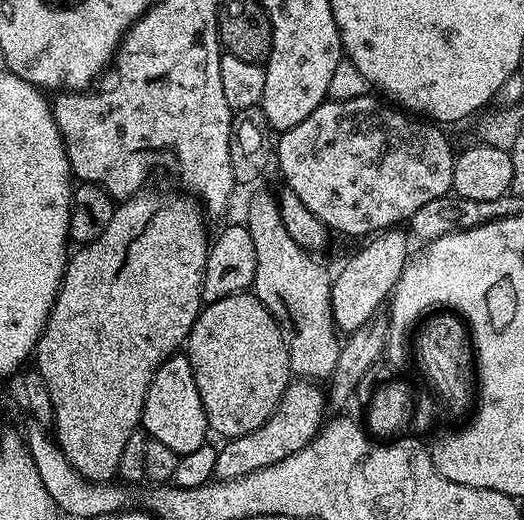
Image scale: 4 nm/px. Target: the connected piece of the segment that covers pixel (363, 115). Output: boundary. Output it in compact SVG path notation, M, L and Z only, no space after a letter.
M365 94L355 99L326 100L303 124L280 131L275 142L275 166L285 177L284 185L307 204L324 226L336 233L338 230L341 234L371 236L400 227L423 204L444 198L453 189L455 149L441 131L444 129L377 98Z

